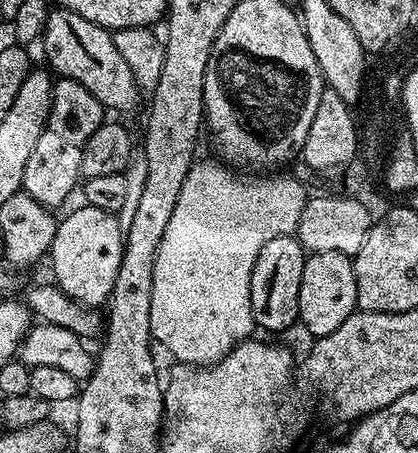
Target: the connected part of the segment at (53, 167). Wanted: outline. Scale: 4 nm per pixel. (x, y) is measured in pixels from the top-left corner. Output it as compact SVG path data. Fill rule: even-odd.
M66 78L54 81L51 90L51 109L45 130L41 130L41 138L37 138L37 146L33 146L33 154L29 154L29 162L25 162L25 174L23 175L22 191L29 193L37 202L41 202L46 208L59 210L59 207L71 196L71 191L76 191L81 180L81 154L85 150L85 142L94 132L105 123L105 109L81 82L73 82Z

